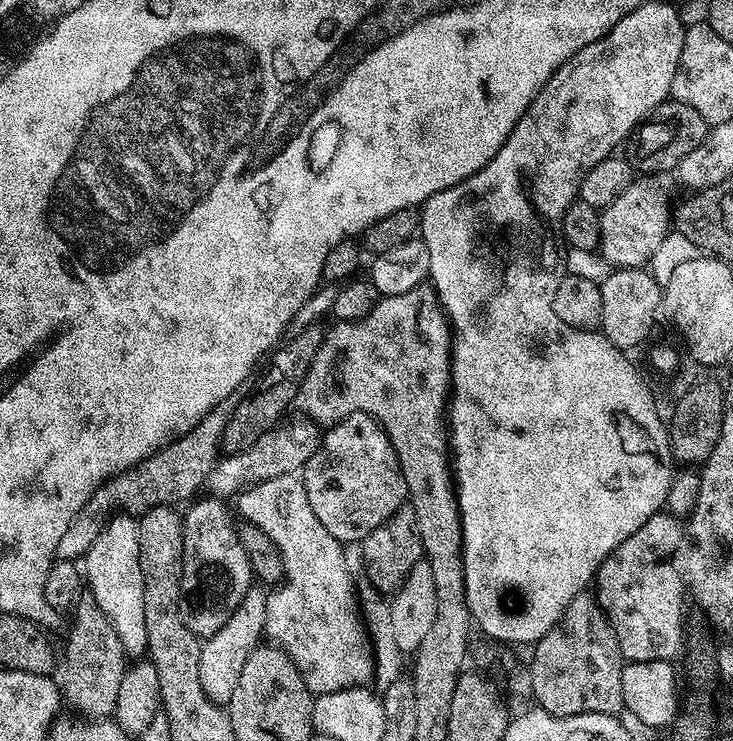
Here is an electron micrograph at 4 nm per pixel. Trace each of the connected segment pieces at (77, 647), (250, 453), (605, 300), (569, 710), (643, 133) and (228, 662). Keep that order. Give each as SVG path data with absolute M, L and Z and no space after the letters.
M90 594L77 599L71 609L72 629L62 650L62 696L73 708L73 713L84 718L108 718L115 713L118 702L118 686L126 667L126 653L110 618L102 612L102 606Z
M299 419L293 424L285 423L271 428L266 434L262 434L262 438L258 438L258 442L254 442L254 446L250 446L250 450L221 455L208 475L207 491L217 498L232 498L245 488L253 488L258 482L299 473L308 459L320 449L322 439L321 425L315 420Z
M647 267L619 268L599 283L602 294L602 322L600 328L605 338L614 346L631 350L652 332L656 315L662 312L662 285L654 279Z
M587 591L579 592L574 598L574 602L570 602L570 606L566 606L566 610L562 614L562 618L554 627L542 637L537 640L532 652L532 668L530 667L530 675L532 677L532 691L531 695L536 696L535 703L544 711L550 713L552 716L577 716L578 714L586 714L587 712L597 712L598 714L616 714L624 708L624 699L622 698L622 670L626 663L624 656L620 652L618 646L618 638L612 629L612 623L608 621L608 616L600 609L600 603L596 601L595 595L589 594Z
M669 98L647 120L636 125L635 132L626 141L626 149L628 148L626 159L640 174L671 172L695 147L706 139L709 129L708 121L702 118L702 114L698 114L698 110L694 110L694 106Z
M250 587L242 602L238 602L238 610L230 614L226 626L201 643L198 678L202 682L202 690L206 690L206 698L215 704L226 706L230 702L230 694L234 694L234 686L238 686L238 677L242 675L242 666L246 666L246 658L250 658L252 651L261 643L266 626L267 601L268 592L263 587Z

